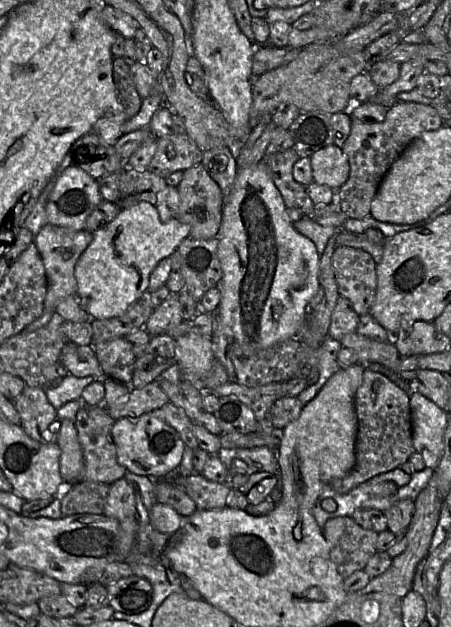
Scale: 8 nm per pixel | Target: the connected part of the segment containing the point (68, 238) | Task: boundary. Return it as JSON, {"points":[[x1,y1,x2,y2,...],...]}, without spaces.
{"points":[[47,223,34,237,33,243,43,260,47,278,47,292,44,300,45,311,55,312,57,305,67,296,77,293,75,264,80,255,93,240,93,233,86,230,71,230]]}

